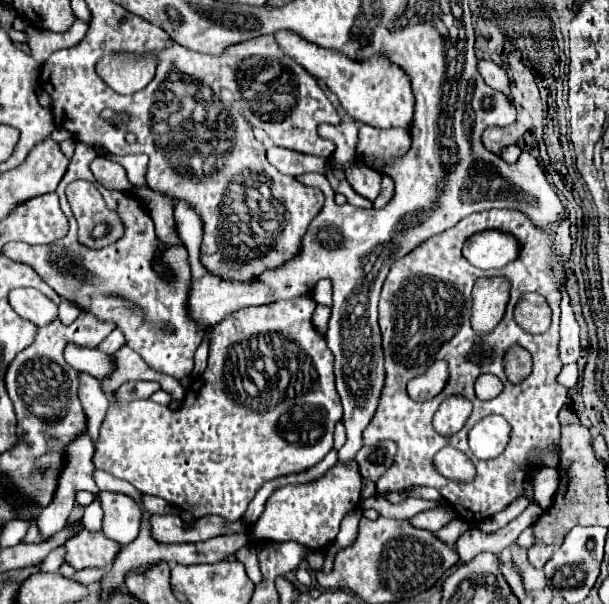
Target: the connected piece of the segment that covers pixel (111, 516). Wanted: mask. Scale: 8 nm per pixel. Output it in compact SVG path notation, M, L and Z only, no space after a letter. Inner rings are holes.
M100 492L104 510L104 534L118 540L122 546L138 536L142 522L142 508L122 492Z

